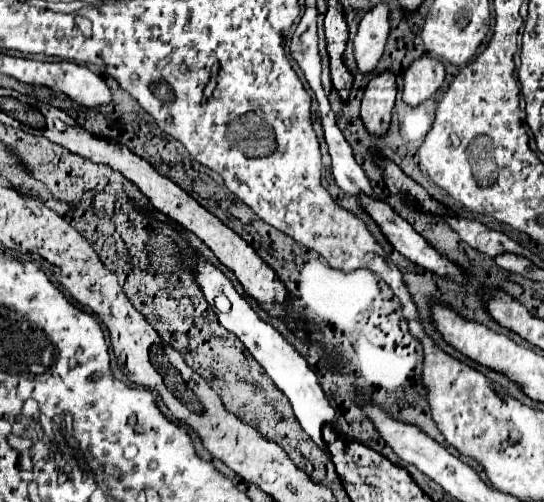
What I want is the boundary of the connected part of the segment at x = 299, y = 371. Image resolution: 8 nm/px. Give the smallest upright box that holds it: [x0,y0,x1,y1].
[195,260,339,454]

